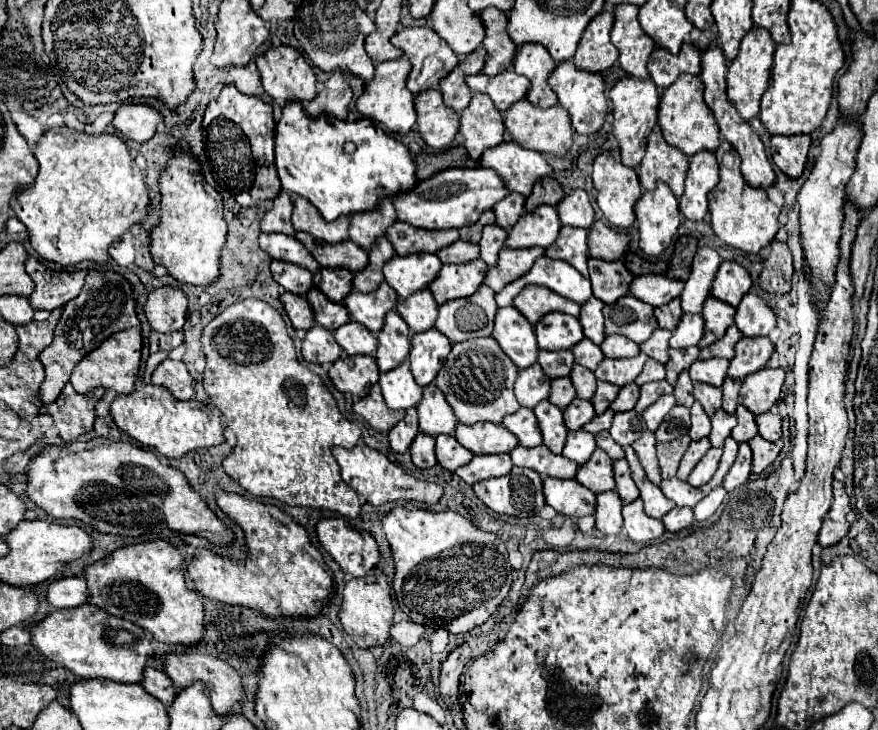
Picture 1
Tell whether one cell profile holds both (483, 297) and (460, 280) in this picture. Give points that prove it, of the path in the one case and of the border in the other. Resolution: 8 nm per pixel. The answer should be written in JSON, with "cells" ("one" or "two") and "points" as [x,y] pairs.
{"cells":"two","points":[[439,305],[445,304],[448,300],[471,296],[483,283]]}

